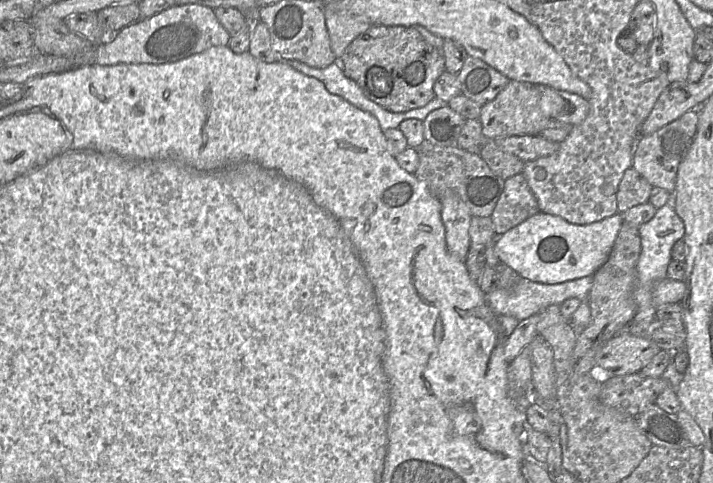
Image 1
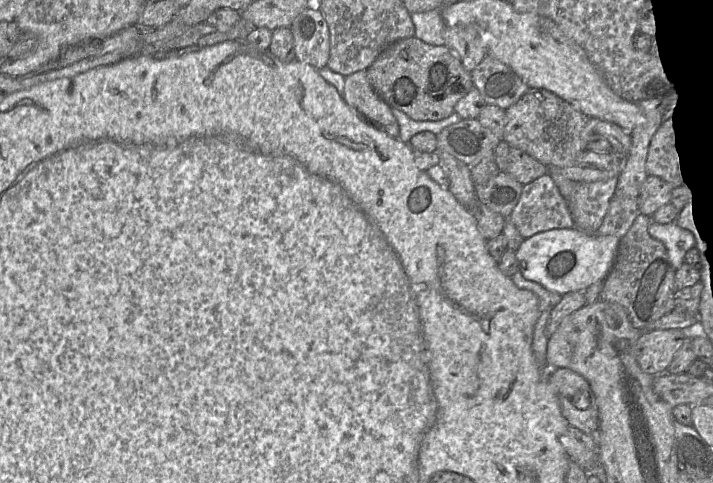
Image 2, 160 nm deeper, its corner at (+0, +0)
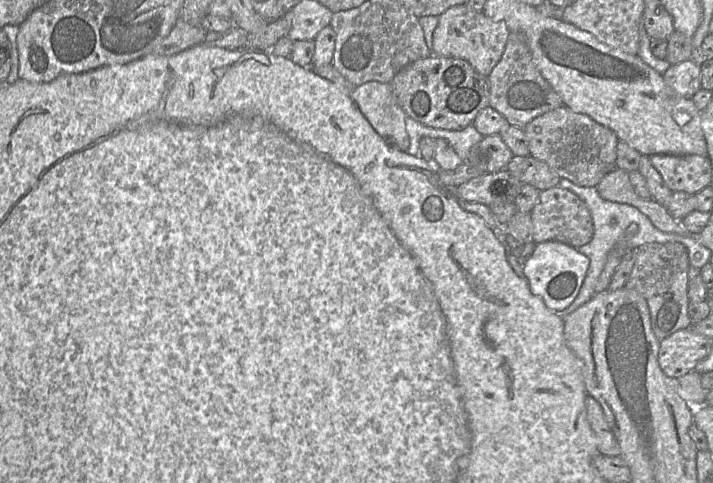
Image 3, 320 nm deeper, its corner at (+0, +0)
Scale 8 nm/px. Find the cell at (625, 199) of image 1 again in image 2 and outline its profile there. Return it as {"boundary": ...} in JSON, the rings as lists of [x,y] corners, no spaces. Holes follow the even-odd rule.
{"boundary":[[[648,175],[641,185],[639,213],[651,216],[662,206],[670,204],[673,187],[657,176]]]}

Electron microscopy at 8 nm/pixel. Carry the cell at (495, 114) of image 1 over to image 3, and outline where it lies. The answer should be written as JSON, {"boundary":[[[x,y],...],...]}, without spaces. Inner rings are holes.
{"boundary":[[[559,107],[536,117],[523,131],[530,155],[546,163],[560,178],[578,186],[597,187],[605,175],[617,168],[617,135],[589,116],[568,107]]]}

